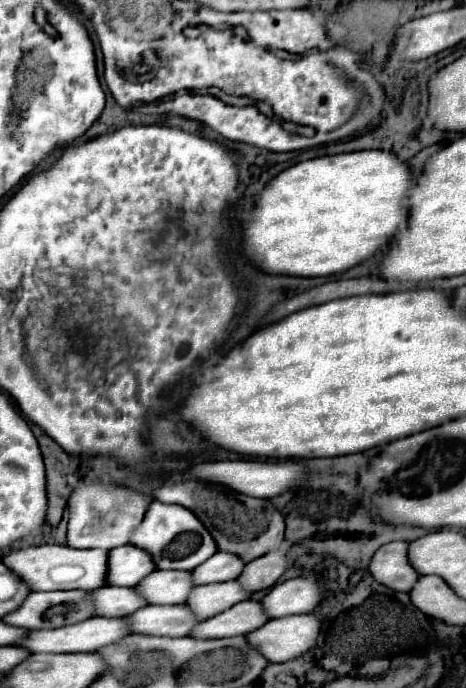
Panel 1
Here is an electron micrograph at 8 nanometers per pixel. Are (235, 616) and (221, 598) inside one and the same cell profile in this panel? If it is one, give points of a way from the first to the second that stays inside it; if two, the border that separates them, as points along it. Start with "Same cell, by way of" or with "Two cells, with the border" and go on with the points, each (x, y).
Two cells, with the border (201, 621), (211, 619), (214, 615), (227, 611), (236, 603), (251, 599)

